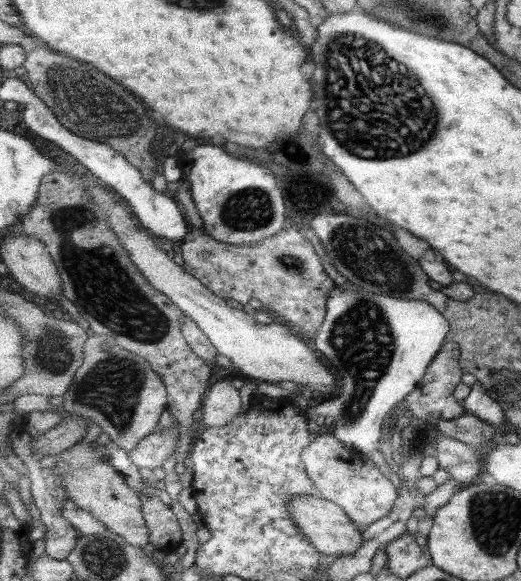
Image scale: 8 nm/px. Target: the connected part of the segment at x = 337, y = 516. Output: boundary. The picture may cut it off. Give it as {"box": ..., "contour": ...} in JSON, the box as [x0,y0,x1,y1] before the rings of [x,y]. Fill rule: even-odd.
{"box":[289,495,363,556],"contour":[[[296,495],[289,500],[291,517],[298,528],[308,537],[308,540],[324,554],[324,556],[346,556],[355,553],[363,545],[363,533],[358,525],[351,520],[346,511],[336,502],[326,500],[316,495]]]}

